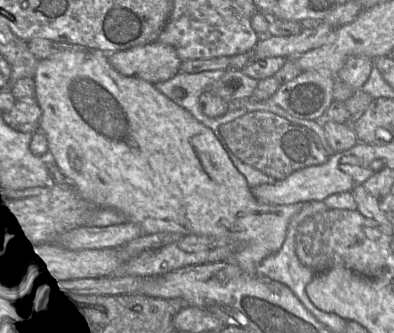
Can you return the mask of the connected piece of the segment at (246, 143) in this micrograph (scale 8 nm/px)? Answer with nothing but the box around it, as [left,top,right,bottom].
[220,112,328,180]

